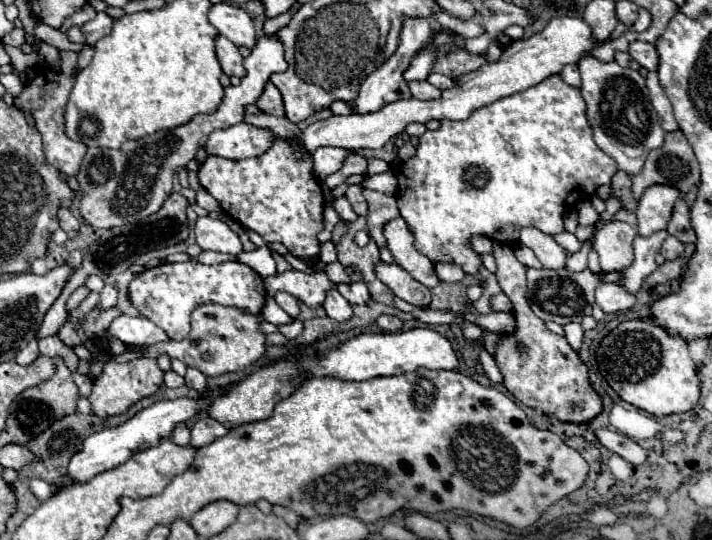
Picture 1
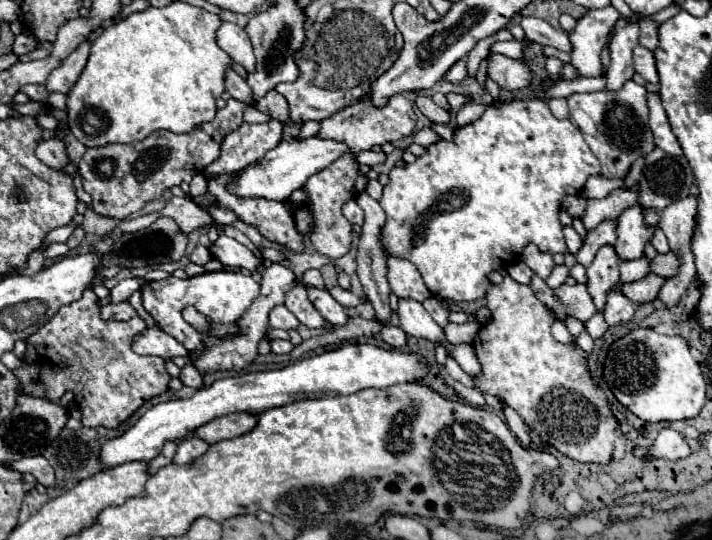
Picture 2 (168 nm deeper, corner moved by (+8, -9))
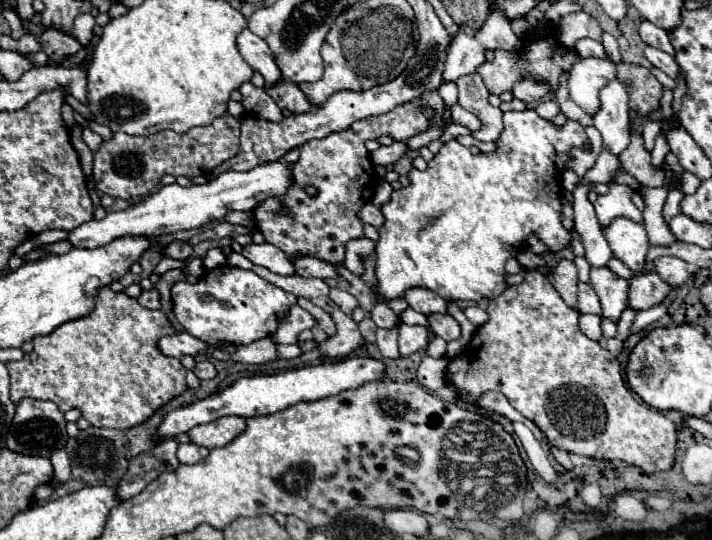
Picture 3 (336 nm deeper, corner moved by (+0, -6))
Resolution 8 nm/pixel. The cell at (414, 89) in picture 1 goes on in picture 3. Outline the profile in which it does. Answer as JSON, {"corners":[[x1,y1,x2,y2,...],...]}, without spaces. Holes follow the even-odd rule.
{"corners":[[452,105,452,107,448,107,448,109,450,109,450,115,452,115,452,123,460,123,460,125,468,127,470,131,480,129,480,121,478,121,478,117,472,115,470,111,462,109,460,105]]}

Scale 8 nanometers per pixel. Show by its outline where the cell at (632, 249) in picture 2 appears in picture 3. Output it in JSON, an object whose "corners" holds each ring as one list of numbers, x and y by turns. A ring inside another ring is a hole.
{"corners":[[618,217,602,233,612,247,614,257,618,257,632,271,640,273,650,247,644,225,628,217]]}

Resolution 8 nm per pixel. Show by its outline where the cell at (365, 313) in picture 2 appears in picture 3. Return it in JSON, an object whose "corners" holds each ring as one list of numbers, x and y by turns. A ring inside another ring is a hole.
{"corners":[[378,303,374,309,372,309,372,319,374,319,374,323,378,325,378,327,384,327,384,329,390,329,390,327,394,327,400,319,396,317,396,313,388,307,388,305,384,305,384,303]]}

